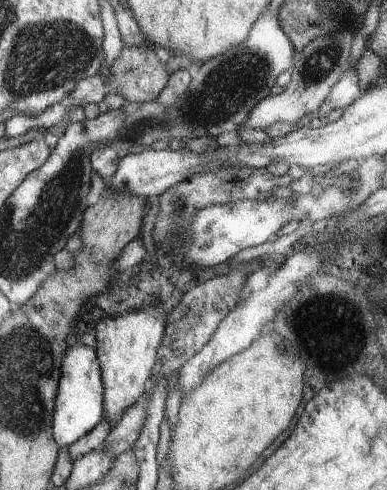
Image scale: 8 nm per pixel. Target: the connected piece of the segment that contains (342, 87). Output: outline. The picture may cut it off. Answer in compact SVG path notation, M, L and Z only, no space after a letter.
M355 67L344 70L341 79L333 85L333 88L329 91L329 95L326 96L325 100L318 106L316 117L323 120L329 111L338 107L345 108L361 93L362 91L360 91L358 87Z

